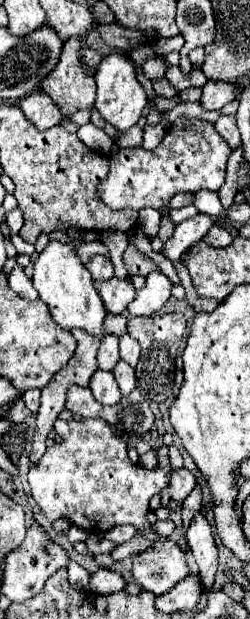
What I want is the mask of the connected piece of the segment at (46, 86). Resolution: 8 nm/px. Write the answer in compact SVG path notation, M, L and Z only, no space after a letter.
M69 39L57 67L43 79L43 91L61 107L63 117L95 103L95 79L85 75L79 49L85 39Z

